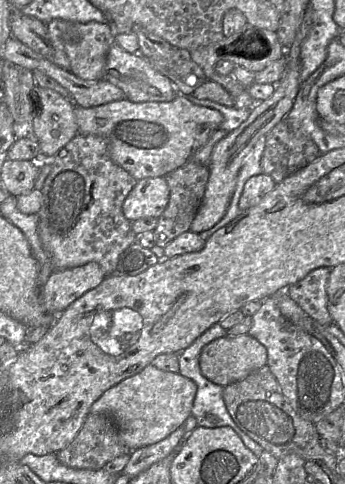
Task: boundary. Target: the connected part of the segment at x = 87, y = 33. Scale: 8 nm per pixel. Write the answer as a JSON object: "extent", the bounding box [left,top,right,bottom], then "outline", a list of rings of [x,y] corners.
{"extent":[47,19,115,80],"outline":[[[54,19],[47,23],[50,42],[54,48],[53,62],[84,80],[103,79],[107,54],[115,41],[115,31],[109,23],[79,23]]]}

